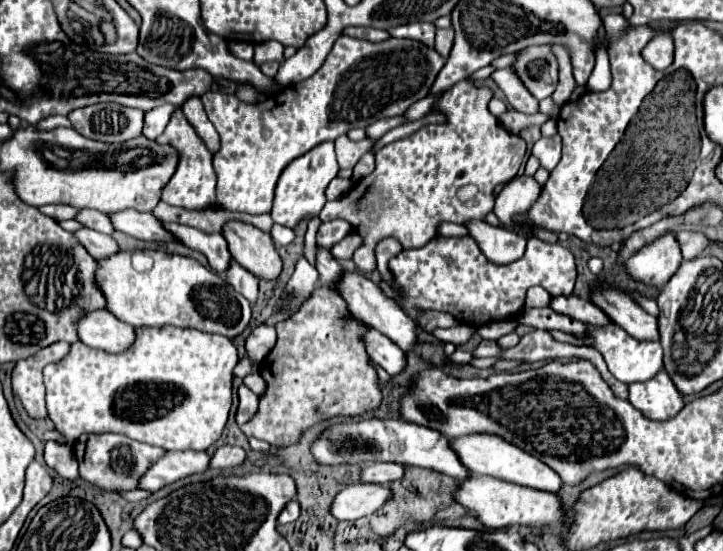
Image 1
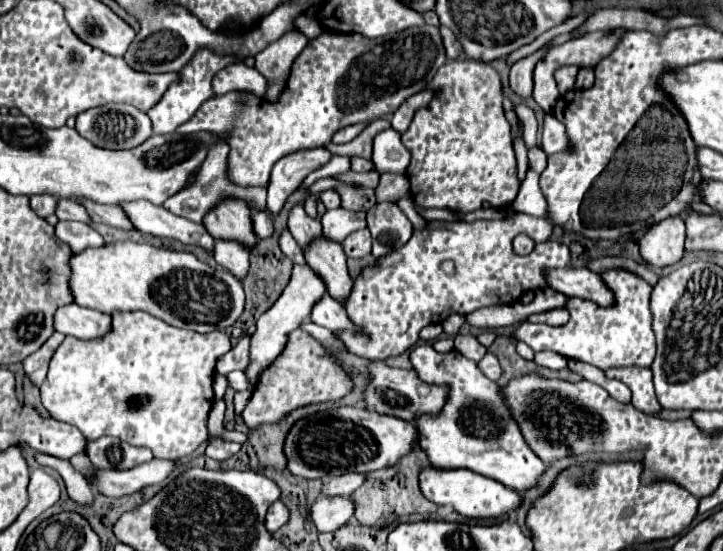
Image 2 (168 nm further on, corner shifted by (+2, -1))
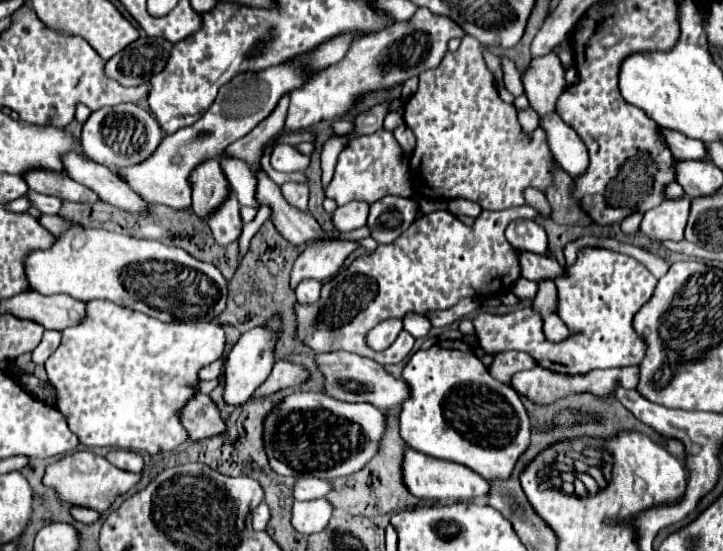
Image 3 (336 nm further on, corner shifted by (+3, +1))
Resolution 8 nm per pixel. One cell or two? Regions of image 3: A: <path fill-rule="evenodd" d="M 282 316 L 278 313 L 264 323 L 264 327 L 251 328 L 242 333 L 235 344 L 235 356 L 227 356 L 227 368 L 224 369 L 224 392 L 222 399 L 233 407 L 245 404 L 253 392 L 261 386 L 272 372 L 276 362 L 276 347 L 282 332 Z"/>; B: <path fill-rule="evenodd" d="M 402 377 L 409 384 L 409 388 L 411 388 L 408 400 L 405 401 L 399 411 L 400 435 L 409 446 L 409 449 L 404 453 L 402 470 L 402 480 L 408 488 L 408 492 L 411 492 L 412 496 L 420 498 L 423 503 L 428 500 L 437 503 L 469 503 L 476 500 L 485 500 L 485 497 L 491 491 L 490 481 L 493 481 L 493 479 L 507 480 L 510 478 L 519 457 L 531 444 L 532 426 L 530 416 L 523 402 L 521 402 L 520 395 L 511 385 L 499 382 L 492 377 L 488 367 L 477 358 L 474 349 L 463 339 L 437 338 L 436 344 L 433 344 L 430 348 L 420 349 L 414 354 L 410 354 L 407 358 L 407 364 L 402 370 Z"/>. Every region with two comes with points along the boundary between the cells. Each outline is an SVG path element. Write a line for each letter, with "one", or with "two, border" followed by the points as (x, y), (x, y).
A: one
B: two, border (409, 447), (432, 457), (466, 465), (489, 481)

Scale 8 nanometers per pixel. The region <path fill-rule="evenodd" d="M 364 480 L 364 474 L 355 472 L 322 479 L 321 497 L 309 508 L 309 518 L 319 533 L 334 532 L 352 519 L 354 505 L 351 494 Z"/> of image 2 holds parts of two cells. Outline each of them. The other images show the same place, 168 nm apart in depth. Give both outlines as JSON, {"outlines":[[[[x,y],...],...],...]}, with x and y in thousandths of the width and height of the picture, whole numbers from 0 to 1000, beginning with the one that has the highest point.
{"outlines":[[[[491,857],[462,866],[450,864],[444,877],[444,898],[450,902],[485,902],[485,897],[501,880],[503,871],[503,860]]],[[[444,898],[427,922],[427,940],[441,967],[467,962],[488,938],[485,902],[450,902]]]]}

